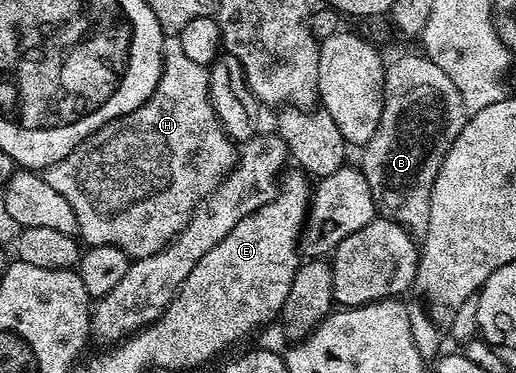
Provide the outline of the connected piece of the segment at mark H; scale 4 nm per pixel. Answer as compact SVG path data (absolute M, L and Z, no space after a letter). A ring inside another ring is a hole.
M176 36L165 37L163 56L164 67L158 84L141 106L98 128L65 158L58 160L58 164L43 171L50 188L66 196L70 208L74 208L74 220L78 220L83 245L120 248L132 260L165 250L192 219L200 202L234 169L238 157L237 143L220 125L212 107L209 71L197 59L186 56Z

